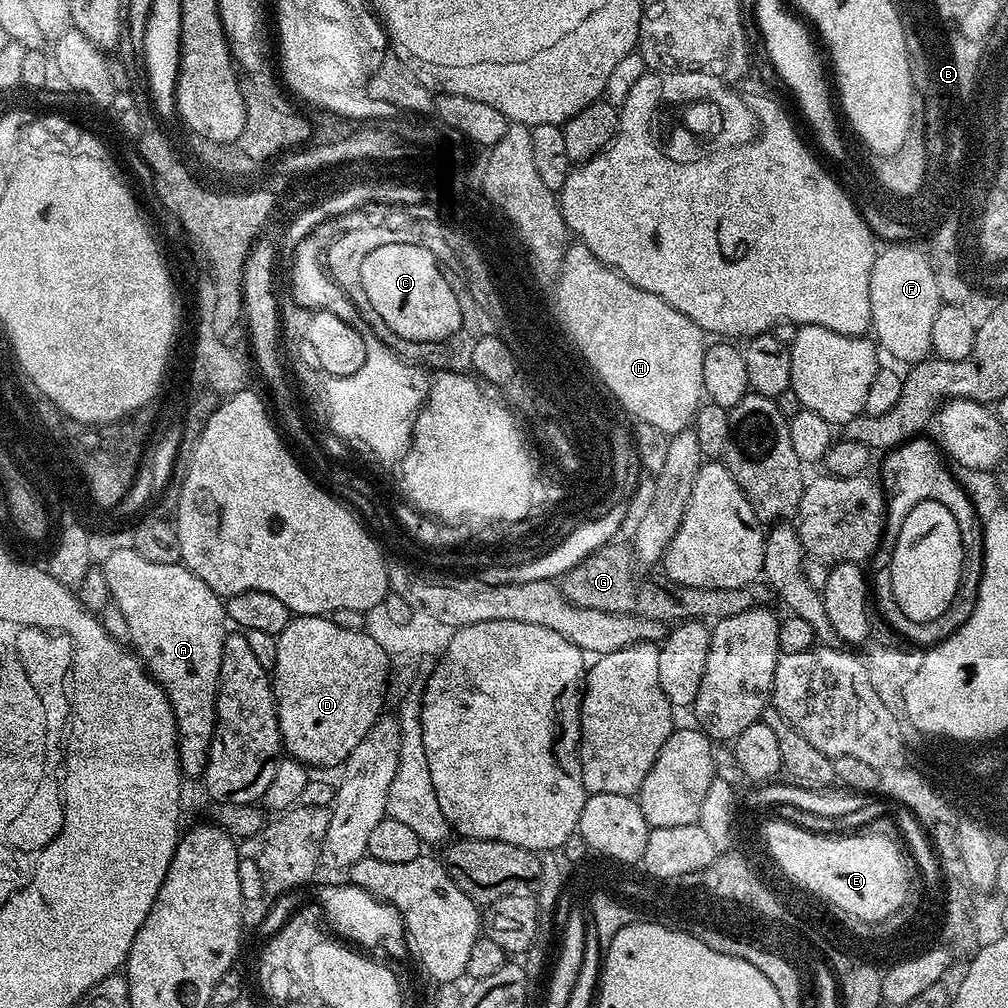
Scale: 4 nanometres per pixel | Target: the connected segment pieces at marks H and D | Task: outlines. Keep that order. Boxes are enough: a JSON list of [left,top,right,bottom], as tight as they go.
[[560,242,706,434],[270,615,390,770]]

